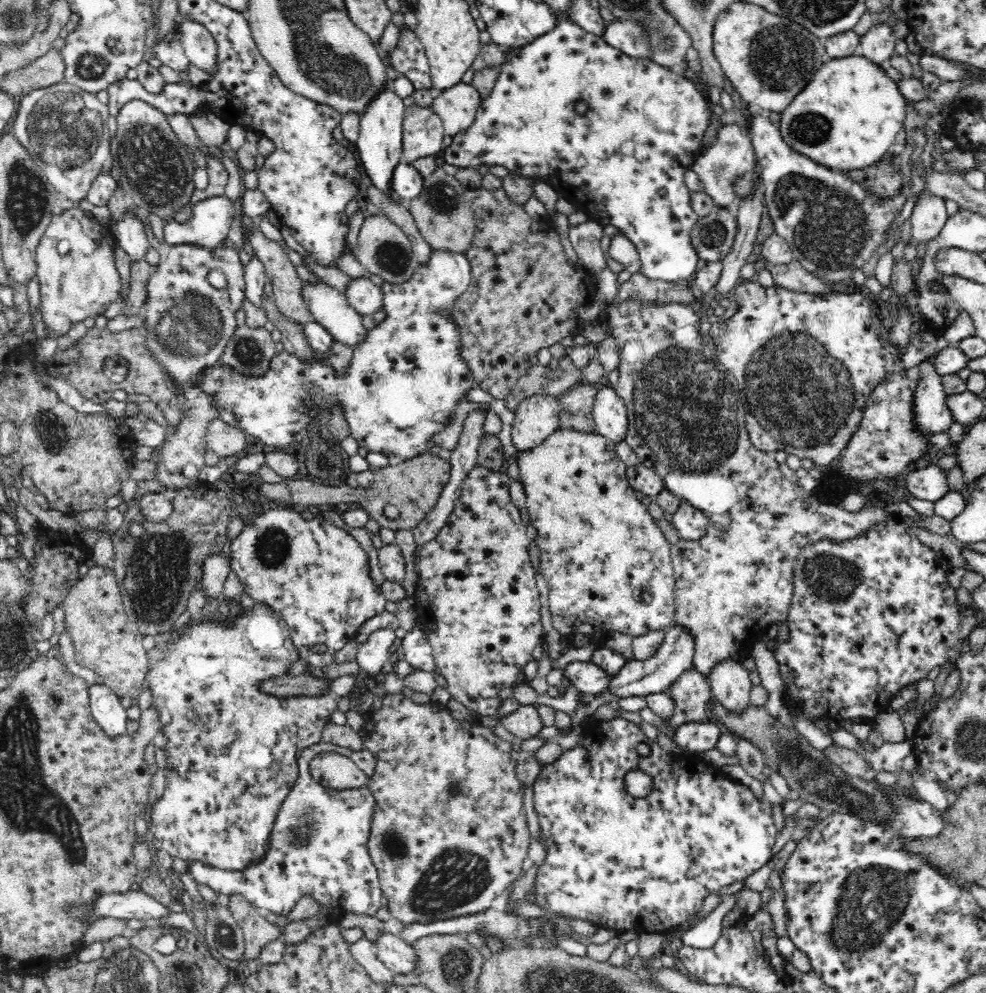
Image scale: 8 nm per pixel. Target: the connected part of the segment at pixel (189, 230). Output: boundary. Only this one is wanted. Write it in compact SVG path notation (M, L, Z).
M225 194L200 200L192 206L192 216L186 222L168 221L164 225L166 246L188 244L210 251L218 249L236 214L239 214L237 203Z

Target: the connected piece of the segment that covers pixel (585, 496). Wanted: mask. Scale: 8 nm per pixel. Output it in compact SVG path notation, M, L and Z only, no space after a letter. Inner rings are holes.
M559 428L544 439L542 444L528 448L528 450L517 450L514 459L519 471L518 481L522 483L526 495L525 506L530 518L529 524L536 528L535 542L540 549L543 575L549 586L548 605L552 614L553 626L559 634L575 634L581 629L600 626L607 627L612 632L623 632L636 637L658 630L658 628L669 628L674 618L674 571L670 558L671 545L664 537L662 529L656 525L654 517L648 513L646 506L636 499L635 490L626 478L627 466L616 453L616 443L597 432L585 433Z

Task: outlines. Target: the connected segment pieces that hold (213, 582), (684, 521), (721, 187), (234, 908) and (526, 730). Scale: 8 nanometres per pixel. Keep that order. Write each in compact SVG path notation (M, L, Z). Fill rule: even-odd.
M228 551L209 555L203 564L201 585L205 594L210 598L222 599L222 588L226 582L226 576L232 572Z
M682 498L671 522L678 529L682 539L700 540L707 532L709 518Z
M736 122L724 124L717 134L716 143L705 153L698 155L691 168L704 184L705 193L714 199L717 206L735 208L737 200L732 187L734 180L744 172L753 171L756 168L756 157L748 131L742 124Z
M239 893L230 896L227 908L244 935L244 954L238 958L239 962L246 963L253 958L259 958L265 945L278 940L281 935L281 929L266 921L263 912L248 903Z
M520 704L516 710L503 716L499 721L513 736L522 739L536 737L543 727L535 705Z

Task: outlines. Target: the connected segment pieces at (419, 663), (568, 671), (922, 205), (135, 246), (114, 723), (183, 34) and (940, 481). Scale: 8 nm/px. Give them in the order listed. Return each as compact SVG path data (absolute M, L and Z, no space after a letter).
M412 630L402 639L402 658L414 669L430 671L435 668L435 662L427 636L422 631Z
M573 661L565 666L565 680L586 695L599 695L606 691L614 674L589 661Z
M924 189L917 196L910 220L911 236L920 242L929 242L938 236L949 214L943 197Z
M126 214L124 220L114 224L110 223L110 229L116 246L126 252L131 265L145 258L151 245L148 242L144 226L138 218Z
M88 684L92 716L111 738L126 734L127 712L120 703L121 697L105 684Z
M182 20L179 26L179 39L181 40L185 55L194 67L214 76L218 72L217 44L206 27L190 21Z
M931 464L906 474L905 487L912 497L936 502L948 492L948 480L945 470Z

